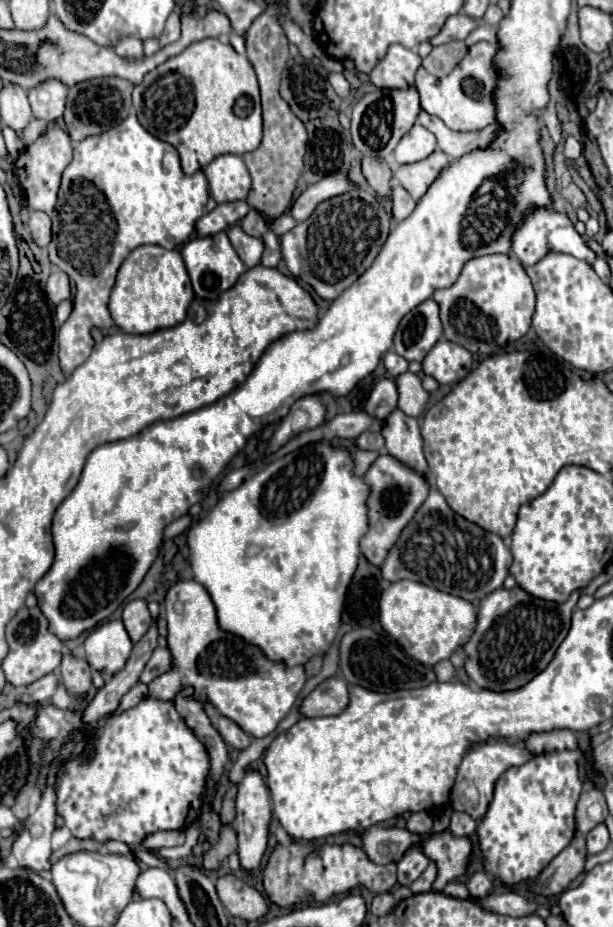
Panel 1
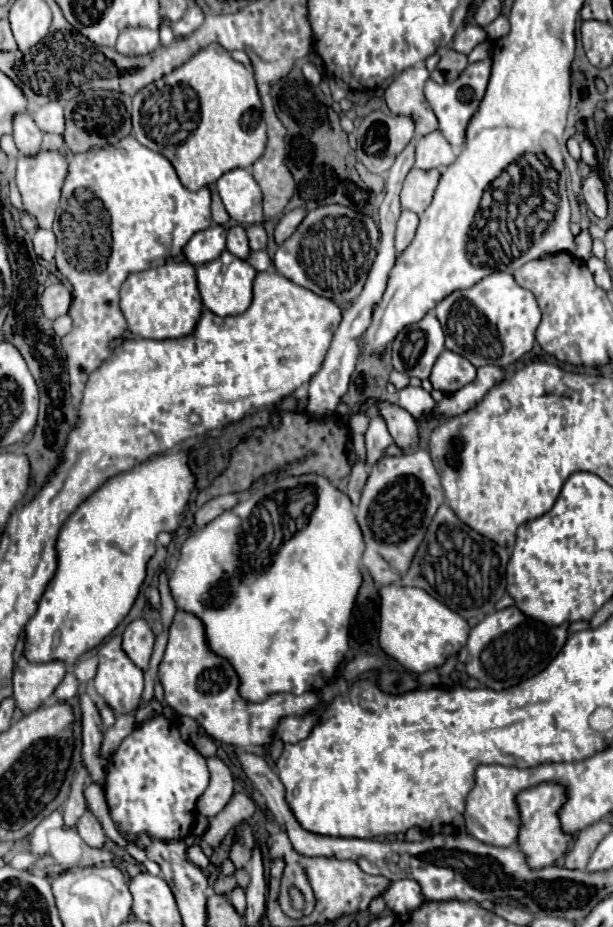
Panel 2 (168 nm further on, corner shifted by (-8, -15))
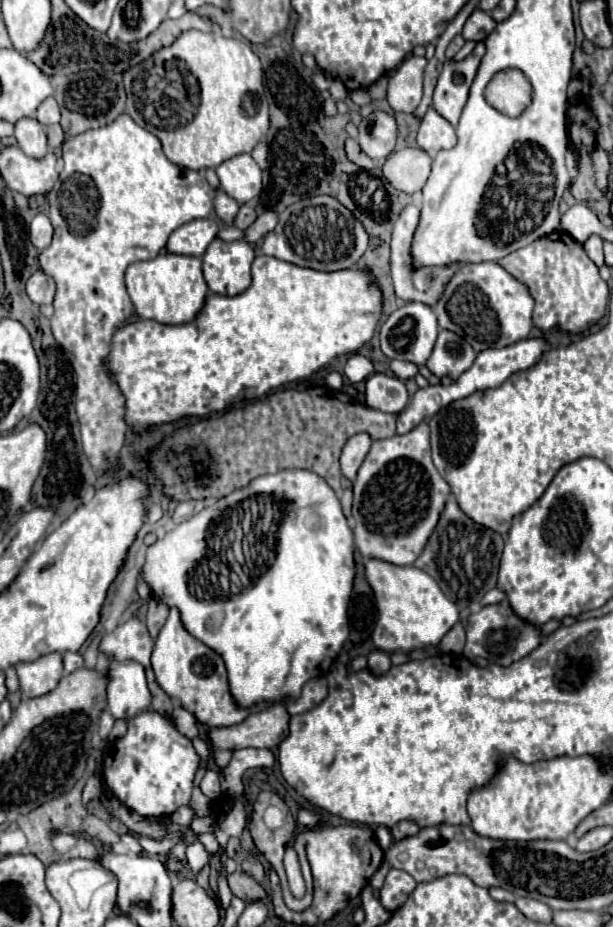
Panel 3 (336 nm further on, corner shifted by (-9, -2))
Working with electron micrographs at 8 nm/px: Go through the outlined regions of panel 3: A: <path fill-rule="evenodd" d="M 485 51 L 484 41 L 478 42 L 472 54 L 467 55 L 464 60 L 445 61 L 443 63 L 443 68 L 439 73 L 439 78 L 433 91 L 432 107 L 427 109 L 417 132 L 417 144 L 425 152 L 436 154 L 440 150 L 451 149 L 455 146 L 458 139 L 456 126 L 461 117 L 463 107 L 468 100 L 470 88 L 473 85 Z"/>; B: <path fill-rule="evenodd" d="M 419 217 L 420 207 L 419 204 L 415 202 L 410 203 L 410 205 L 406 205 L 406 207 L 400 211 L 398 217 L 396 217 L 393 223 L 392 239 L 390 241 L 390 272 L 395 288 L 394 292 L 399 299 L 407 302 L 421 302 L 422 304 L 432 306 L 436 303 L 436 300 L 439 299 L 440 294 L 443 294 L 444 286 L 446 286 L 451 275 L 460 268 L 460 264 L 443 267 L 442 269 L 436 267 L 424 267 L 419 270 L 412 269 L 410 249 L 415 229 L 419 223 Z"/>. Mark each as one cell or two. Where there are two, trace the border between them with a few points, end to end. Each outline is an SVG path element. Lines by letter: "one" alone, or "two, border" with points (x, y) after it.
A: two, border (432, 106), (443, 116), (455, 127)
B: one

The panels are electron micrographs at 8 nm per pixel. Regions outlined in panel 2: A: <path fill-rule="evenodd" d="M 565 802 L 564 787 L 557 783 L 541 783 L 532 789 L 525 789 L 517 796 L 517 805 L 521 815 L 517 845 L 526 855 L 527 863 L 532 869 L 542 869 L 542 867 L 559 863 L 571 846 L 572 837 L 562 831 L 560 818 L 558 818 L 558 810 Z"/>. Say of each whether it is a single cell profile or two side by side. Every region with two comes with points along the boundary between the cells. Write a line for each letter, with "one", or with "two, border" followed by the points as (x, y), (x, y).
A: one

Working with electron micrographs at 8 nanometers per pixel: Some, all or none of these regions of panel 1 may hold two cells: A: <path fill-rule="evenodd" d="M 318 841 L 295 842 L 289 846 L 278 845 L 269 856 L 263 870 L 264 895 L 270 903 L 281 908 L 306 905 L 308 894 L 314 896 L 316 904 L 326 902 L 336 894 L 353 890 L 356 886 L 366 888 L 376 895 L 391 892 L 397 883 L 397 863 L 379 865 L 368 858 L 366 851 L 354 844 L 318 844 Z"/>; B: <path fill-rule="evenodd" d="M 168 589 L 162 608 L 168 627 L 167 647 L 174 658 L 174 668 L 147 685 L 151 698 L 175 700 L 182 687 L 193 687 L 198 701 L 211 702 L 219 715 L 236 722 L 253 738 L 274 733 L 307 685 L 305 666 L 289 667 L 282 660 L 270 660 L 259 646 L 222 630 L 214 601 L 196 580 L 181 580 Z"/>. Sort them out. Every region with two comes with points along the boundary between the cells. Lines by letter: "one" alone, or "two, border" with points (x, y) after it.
A: one
B: one

